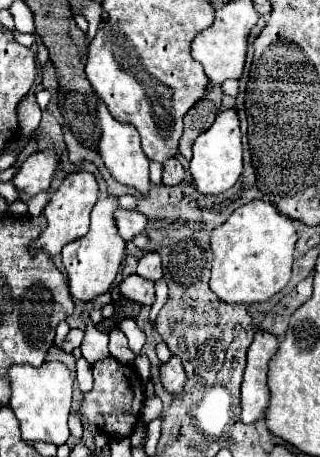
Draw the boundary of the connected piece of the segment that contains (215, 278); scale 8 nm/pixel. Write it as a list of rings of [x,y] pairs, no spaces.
[[[253,200],[237,208],[227,222],[211,232],[209,244],[213,250],[211,292],[227,304],[253,304],[269,300],[283,290],[291,278],[293,250],[297,232],[291,220],[277,212],[271,202]]]

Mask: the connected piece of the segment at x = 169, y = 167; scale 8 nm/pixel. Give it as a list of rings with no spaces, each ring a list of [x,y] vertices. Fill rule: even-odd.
[[[171,158],[163,164],[163,184],[175,186],[185,178],[185,170],[177,158]]]

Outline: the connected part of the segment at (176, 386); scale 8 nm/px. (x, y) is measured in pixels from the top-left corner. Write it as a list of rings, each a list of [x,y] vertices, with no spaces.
[[[171,354],[171,358],[159,366],[159,380],[169,394],[173,394],[173,396],[183,394],[187,376],[185,376],[183,362],[179,360],[177,354]]]

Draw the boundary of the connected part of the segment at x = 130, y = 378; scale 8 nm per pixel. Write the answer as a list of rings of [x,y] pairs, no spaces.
[[[107,356],[93,364],[93,378],[95,378],[93,390],[83,394],[81,400],[81,410],[79,410],[81,416],[99,432],[103,432],[109,440],[129,438],[139,422],[139,414],[145,402],[145,390],[141,378],[137,376],[133,366],[127,366],[115,360],[113,356]]]

